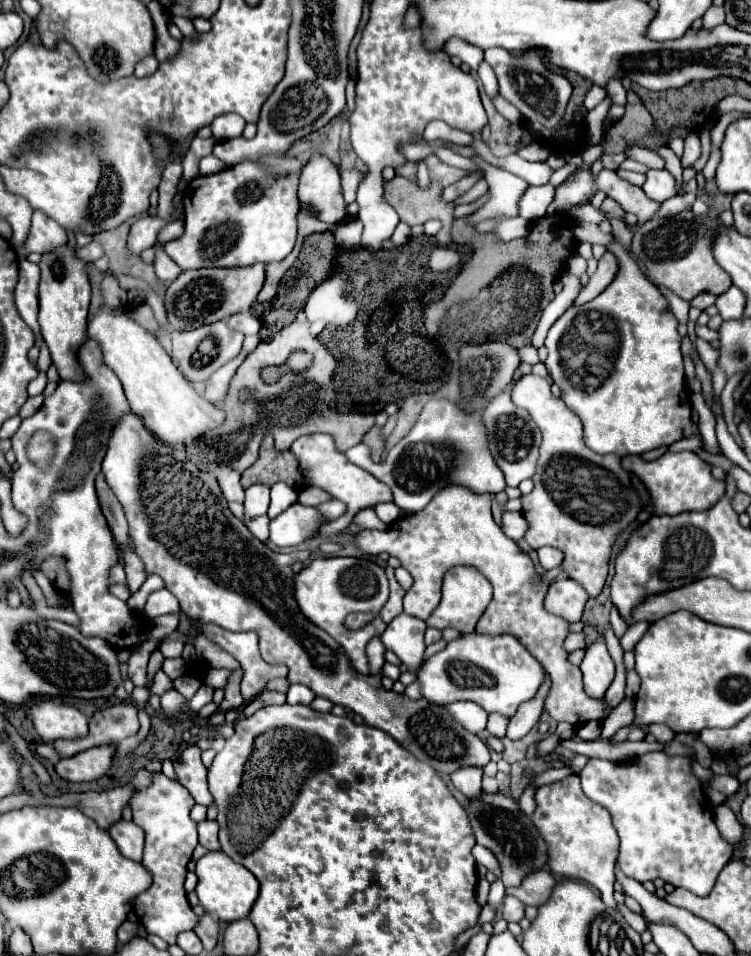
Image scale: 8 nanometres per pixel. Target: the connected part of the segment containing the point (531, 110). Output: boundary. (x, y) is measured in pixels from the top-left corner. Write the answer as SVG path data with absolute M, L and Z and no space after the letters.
M502 48L484 50L484 62L488 62L496 72L500 94L510 104L514 104L530 124L542 124L544 128L550 128L550 132L556 132L564 118L564 108L568 104L573 88L562 74L548 70L542 58L544 52L534 48L522 52L520 56L512 56L508 50Z

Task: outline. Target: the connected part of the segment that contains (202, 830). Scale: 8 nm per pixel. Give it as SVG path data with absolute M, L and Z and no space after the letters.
M204 820L198 824L198 844L202 844L206 850L220 850L218 842L218 824Z

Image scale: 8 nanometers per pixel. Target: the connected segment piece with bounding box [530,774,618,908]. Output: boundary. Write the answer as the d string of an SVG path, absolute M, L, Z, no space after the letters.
M576 774L540 786L536 790L536 810L530 816L534 828L538 828L542 840L548 846L548 866L556 876L572 878L590 884L600 892L606 906L616 908L614 900L614 864L618 856L618 834L612 826L612 818L594 800L586 798Z

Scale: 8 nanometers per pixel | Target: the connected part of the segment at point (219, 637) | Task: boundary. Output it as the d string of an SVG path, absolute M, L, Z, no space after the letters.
M206 624L202 626L202 634L240 662L242 670L246 672L246 690L242 690L244 700L252 700L270 680L284 678L288 674L284 664L266 664L262 660L256 632L226 632L218 626Z

